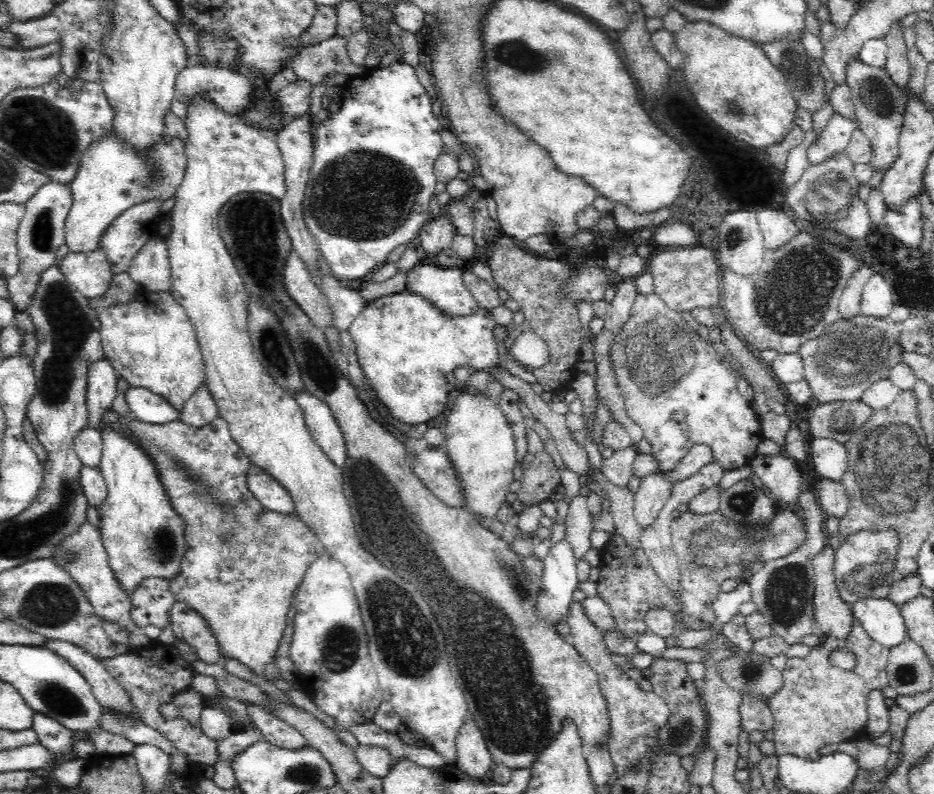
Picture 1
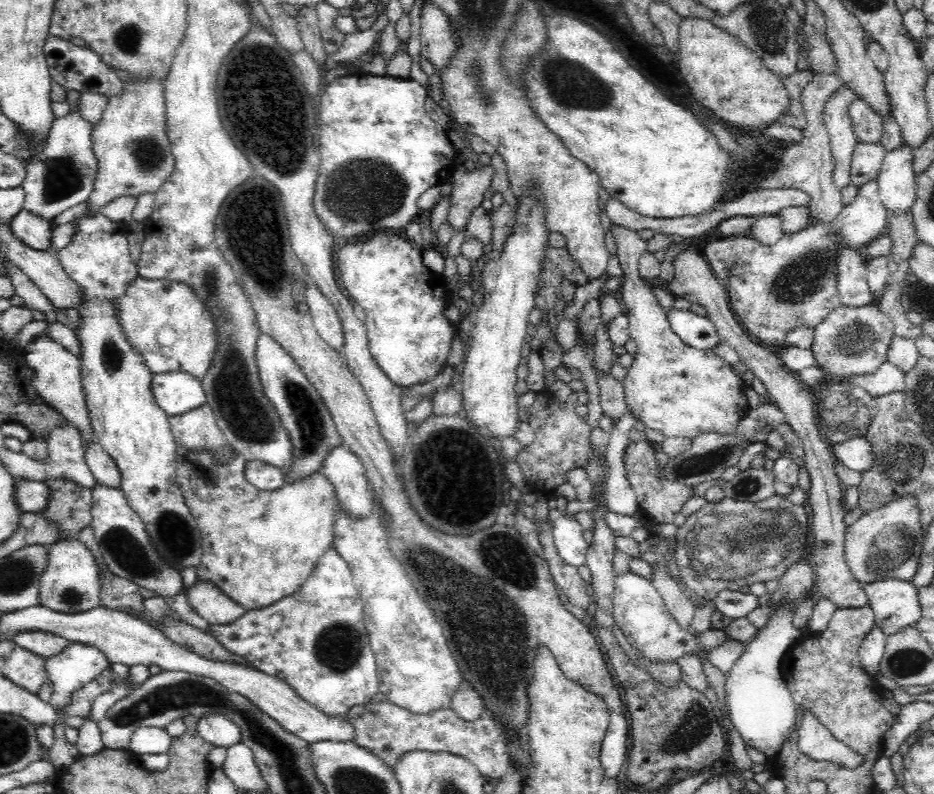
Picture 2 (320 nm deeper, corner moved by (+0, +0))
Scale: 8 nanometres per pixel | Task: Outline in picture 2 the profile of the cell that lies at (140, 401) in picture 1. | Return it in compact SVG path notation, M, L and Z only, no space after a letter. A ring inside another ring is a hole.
M186 372L156 374L152 391L156 403L168 417L178 417L207 404L201 380Z

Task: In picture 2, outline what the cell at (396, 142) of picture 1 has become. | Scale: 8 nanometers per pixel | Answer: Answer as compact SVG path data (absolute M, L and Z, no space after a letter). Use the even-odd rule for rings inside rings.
M360 74L343 76L331 80L329 84L322 88L320 98L320 114L318 114L317 136L322 140L316 142L317 151L320 152L320 176L318 176L315 186L315 195L313 198L315 213L327 232L334 238L340 238L342 242L354 242L356 236L368 236L372 232L380 232L380 230L402 230L406 224L410 224L410 220L418 214L416 208L416 198L426 192L432 186L440 185L447 179L451 178L454 172L455 162L458 152L453 147L451 140L440 125L432 121L426 110L424 109L424 101L429 96L429 91L424 90L420 84L416 82L408 82L400 77L389 76L370 76Z

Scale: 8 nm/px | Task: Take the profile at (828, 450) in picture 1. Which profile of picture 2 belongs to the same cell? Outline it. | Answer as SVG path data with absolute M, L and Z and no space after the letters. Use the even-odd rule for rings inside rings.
M854 437L834 445L832 453L836 460L858 472L866 471L873 465L873 446L865 437Z

